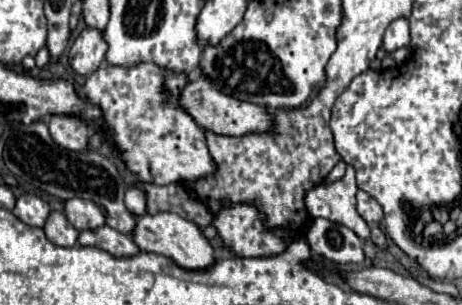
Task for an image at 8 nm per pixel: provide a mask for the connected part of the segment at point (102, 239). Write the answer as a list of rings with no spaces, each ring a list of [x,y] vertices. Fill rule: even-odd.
[[[103,225],[99,229],[81,231],[77,243],[103,249],[103,251],[115,255],[115,257],[129,257],[129,255],[139,253],[139,247],[127,235],[115,231],[115,229],[107,227],[107,225]]]

